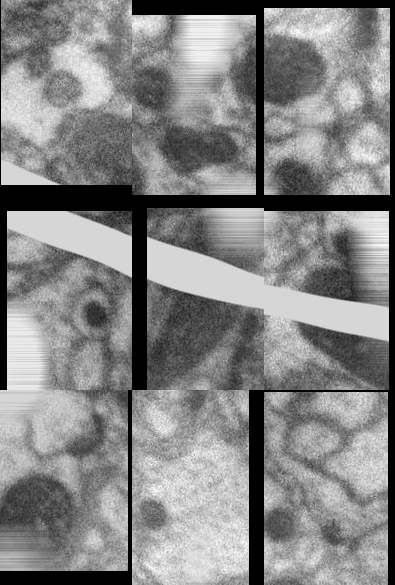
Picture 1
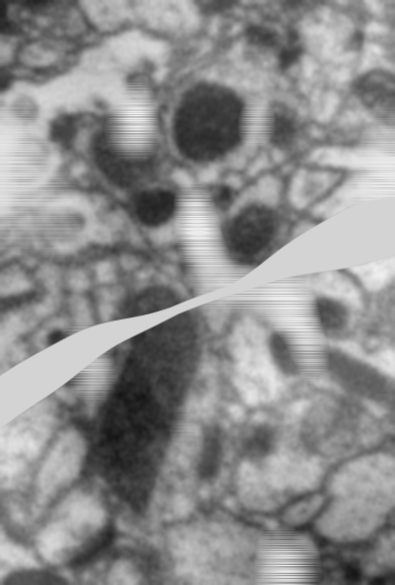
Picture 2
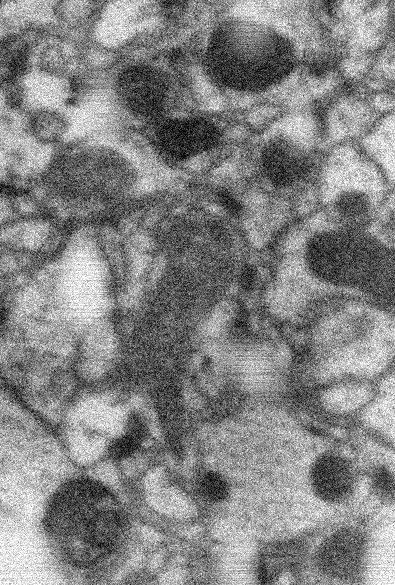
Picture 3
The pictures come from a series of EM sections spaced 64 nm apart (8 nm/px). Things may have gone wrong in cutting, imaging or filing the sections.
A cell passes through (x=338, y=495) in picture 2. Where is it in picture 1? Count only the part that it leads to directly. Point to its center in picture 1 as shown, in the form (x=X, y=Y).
(x=373, y=465)

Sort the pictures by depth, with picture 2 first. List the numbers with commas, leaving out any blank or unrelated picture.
2, 3, 1

